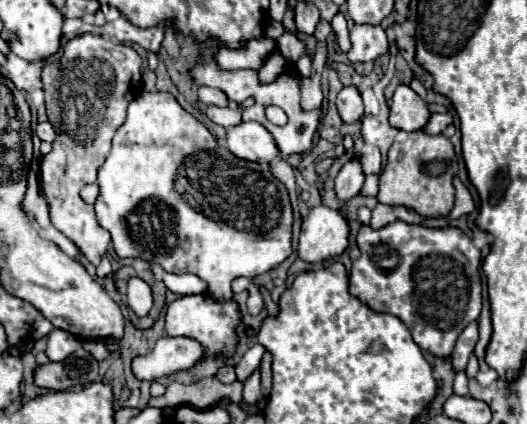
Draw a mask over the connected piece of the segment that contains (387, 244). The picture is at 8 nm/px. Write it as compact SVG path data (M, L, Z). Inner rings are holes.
M390 223L388 227L382 227L380 231L372 231L372 227L364 227L360 229L358 237L356 237L356 243L360 247L360 257L352 263L352 269L350 269L350 293L356 295L360 301L364 301L370 309L378 311L378 313L390 313L390 315L396 315L412 333L416 345L424 347L426 351L430 351L432 355L440 355L440 357L448 357L454 349L454 343L458 339L458 335L462 333L462 329L478 319L480 315L480 309L482 309L482 287L480 287L480 249L474 247L474 243L470 241L470 237L466 237L460 229L456 227L444 227L444 229L426 229L422 225L408 225L408 223Z

